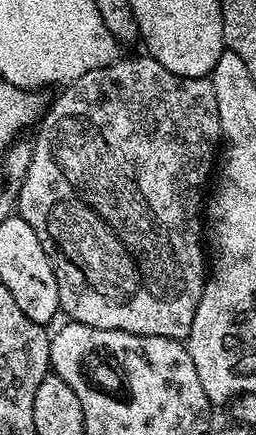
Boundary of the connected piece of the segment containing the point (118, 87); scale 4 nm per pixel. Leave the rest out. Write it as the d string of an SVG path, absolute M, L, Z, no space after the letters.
M141 56L130 57L127 61L119 59L108 67L100 67L96 71L88 71L88 75L80 75L59 92L63 93L51 105L49 102L36 126L38 134L32 137L32 163L28 163L26 177L18 187L16 213L23 217L28 227L32 227L32 231L36 231L36 239L40 239L40 247L44 247L48 259L63 265L64 271L56 271L57 275L70 275L71 267L80 265L80 271L88 271L88 281L92 284L96 297L97 287L100 293L124 305L124 313L112 313L112 319L94 319L90 324L92 327L119 329L145 337L167 337L173 341L182 341L190 336L192 319L196 319L196 307L200 307L208 276L208 253L204 248L204 194L207 192L206 180L210 177L210 168L213 165L215 168L216 165L214 152L217 149L219 152L222 140L220 107L216 107L216 91L212 91L209 77L172 75L172 71L168 71L168 67L160 67L154 57Z

